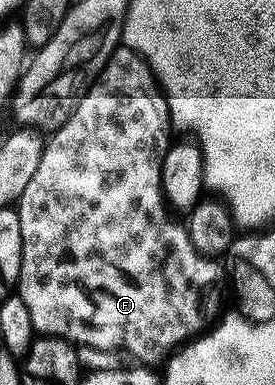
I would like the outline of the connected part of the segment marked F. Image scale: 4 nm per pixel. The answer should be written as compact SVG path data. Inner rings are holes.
M125 44L118 45L106 67L99 72L98 79L79 100L78 107L72 112L70 119L49 135L42 148L40 168L36 168L28 188L24 188L16 203L22 237L22 259L16 293L24 300L28 313L32 315L32 324L39 335L64 338L78 346L91 346L101 350L126 350L139 363L155 364L154 362L158 361L161 363L171 351L188 342L203 329L202 297L206 294L206 286L214 282L213 276L206 274L211 259L196 249L185 225L173 218L175 215L162 191L162 158L171 141L170 109L158 79L150 71L150 65L142 59L141 54L128 49Z

